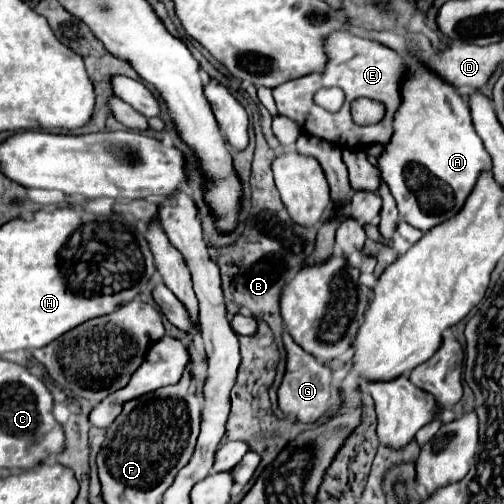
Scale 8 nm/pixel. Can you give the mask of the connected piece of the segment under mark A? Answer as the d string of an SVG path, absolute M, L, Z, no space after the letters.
M409 60L407 74L403 76L399 88L401 88L401 104L393 116L391 140L383 146L383 152L377 158L379 172L381 178L389 184L393 198L397 200L399 218L427 232L429 228L441 224L443 220L449 220L463 208L479 174L491 170L491 158L471 124L469 106L455 90L455 86L451 86L439 74L425 68L419 60Z

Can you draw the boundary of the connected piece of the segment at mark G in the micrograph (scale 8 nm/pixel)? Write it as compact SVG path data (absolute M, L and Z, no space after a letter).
M283 332L283 342L285 342L285 348L287 348L287 372L285 372L285 378L279 386L279 394L277 394L279 396L279 408L285 414L295 414L299 422L313 424L327 410L327 404L329 404L329 398L331 398L333 372L327 366L319 364L299 344L295 344L293 338L287 332Z

